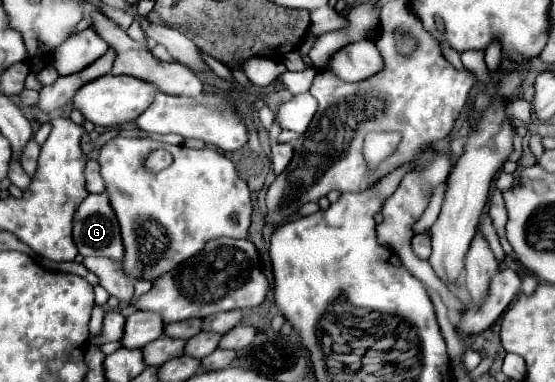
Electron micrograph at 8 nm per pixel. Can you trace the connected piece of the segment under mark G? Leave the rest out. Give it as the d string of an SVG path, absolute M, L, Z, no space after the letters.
M107 191L89 195L77 209L75 221L73 221L73 239L83 257L97 255L97 257L111 257L111 259L123 259L123 239L121 239L121 229L117 215L109 203Z

